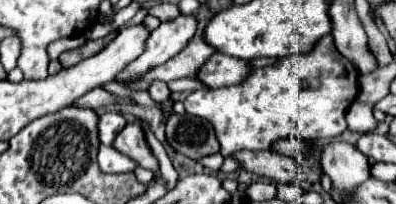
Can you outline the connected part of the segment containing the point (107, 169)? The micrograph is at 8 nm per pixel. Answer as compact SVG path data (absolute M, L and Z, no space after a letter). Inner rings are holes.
M99 145L99 153L97 153L97 163L104 173L129 172L134 171L137 167L137 163L125 155L121 155L119 151L115 151L113 147L105 147L105 145Z

